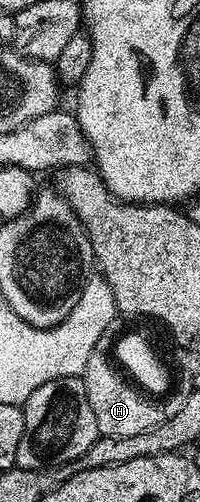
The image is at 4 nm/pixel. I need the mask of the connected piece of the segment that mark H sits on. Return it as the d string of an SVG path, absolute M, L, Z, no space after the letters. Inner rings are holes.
M106 341L99 342L97 348L89 356L89 364L83 369L81 375L85 384L85 396L89 396L93 416L97 416L97 428L100 435L105 438L116 438L149 432L149 428L163 422L161 408L151 406L151 401L141 398L136 393L136 389L123 376L117 374L108 350Z

